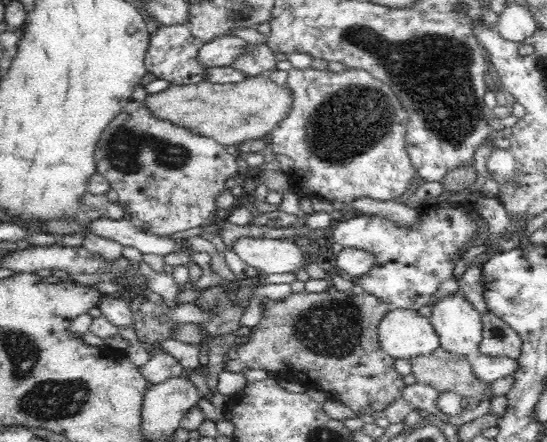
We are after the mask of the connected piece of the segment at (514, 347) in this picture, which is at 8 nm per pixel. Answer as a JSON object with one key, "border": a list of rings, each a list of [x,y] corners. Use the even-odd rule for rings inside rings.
{"border":[[[492,312],[481,314],[483,332],[479,353],[488,357],[508,357],[519,360],[521,337]]]}

